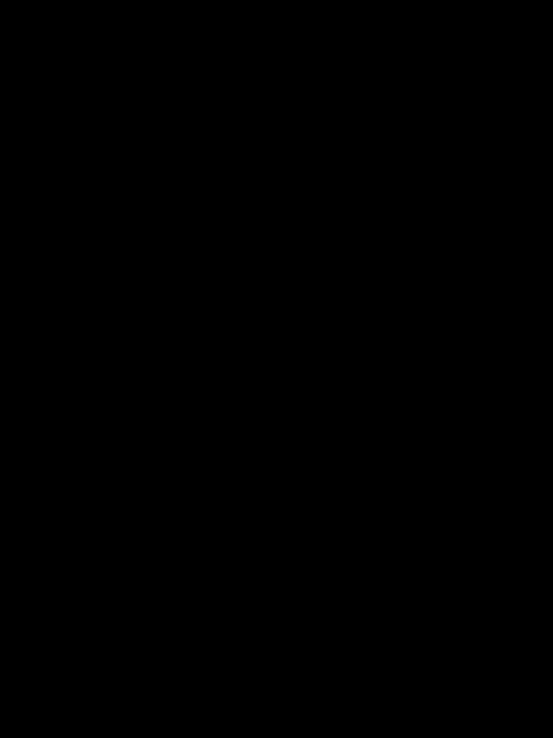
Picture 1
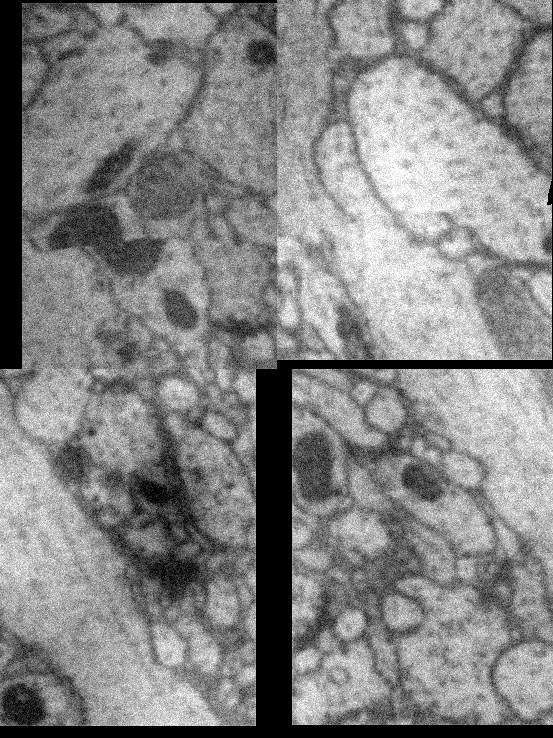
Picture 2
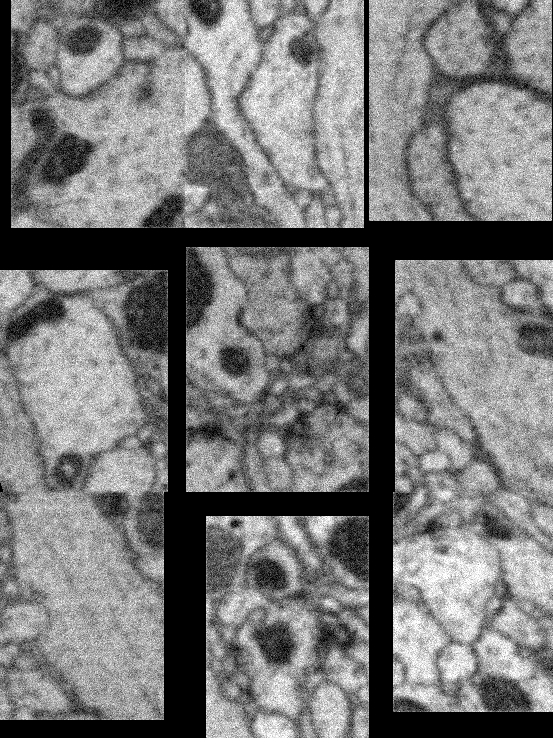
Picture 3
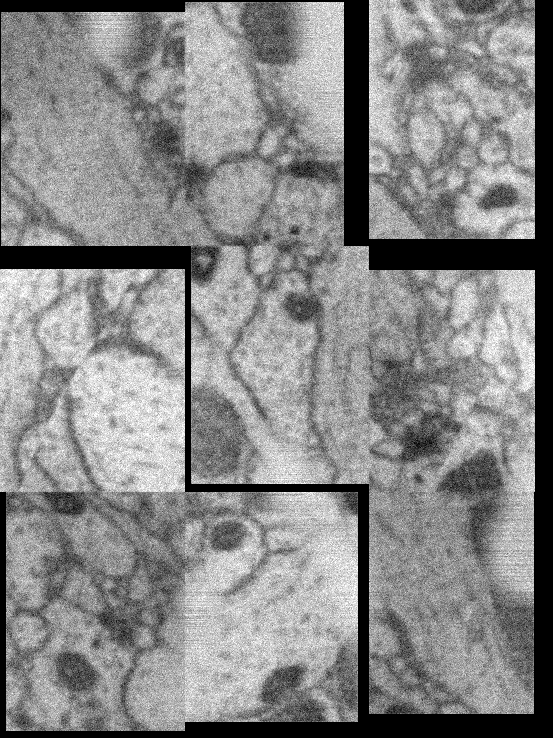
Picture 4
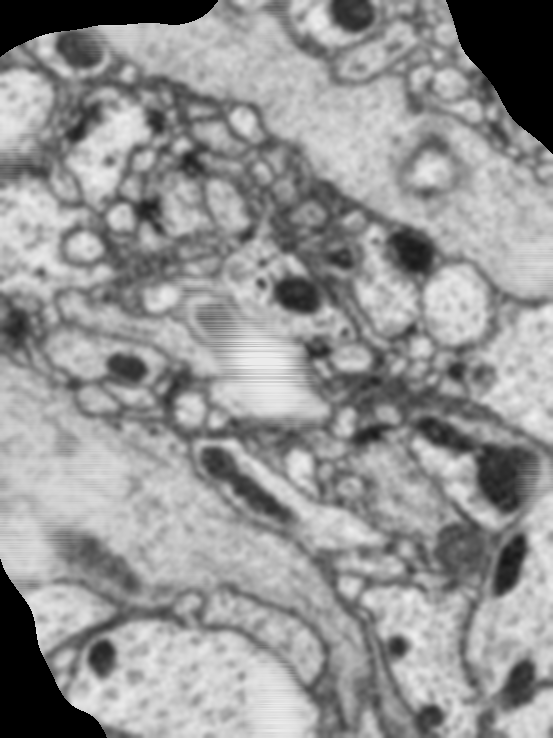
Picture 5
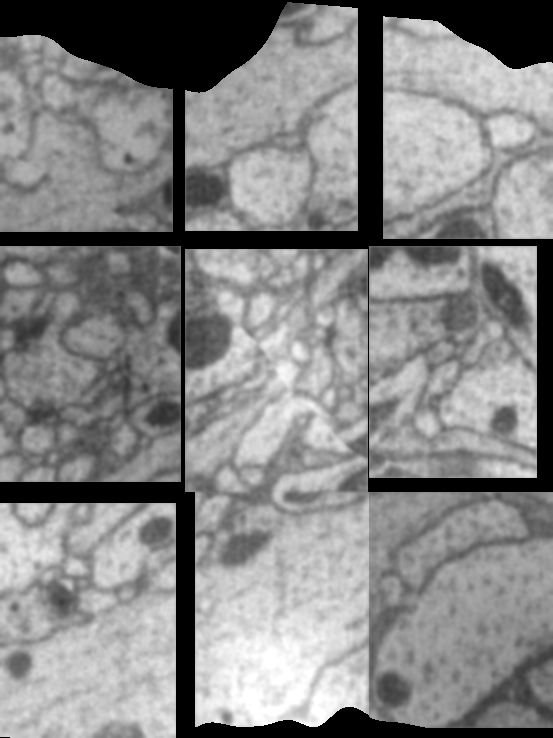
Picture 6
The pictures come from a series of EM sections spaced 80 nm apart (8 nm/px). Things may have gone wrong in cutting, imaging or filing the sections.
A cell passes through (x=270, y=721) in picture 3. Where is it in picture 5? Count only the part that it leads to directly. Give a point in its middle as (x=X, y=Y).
(x=243, y=123)

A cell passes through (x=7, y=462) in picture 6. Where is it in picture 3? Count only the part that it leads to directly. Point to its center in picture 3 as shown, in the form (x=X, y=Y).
(x=509, y=692)

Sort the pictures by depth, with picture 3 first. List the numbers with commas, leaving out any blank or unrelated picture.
3, 4, 2, 5, 6

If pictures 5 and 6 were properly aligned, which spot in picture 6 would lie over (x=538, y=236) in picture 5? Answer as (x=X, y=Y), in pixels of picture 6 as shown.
(x=249, y=76)

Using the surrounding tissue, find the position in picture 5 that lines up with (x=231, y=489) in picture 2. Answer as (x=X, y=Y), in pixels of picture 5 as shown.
(x=258, y=296)

